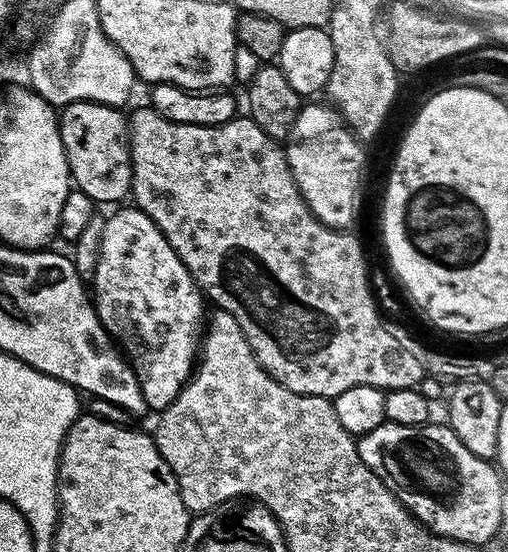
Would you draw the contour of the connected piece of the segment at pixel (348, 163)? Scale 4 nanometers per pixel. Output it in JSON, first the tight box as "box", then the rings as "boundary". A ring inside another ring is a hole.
{"box":[284,104,366,231],"boundary":[[[329,104],[323,106],[303,105],[296,116],[296,124],[292,124],[292,132],[285,139],[284,149],[290,165],[292,176],[296,180],[302,199],[308,208],[325,226],[345,231],[354,222],[358,209],[362,206],[362,165],[366,162],[366,154],[362,151],[363,143],[355,138],[354,131],[342,120],[341,114]]]}

